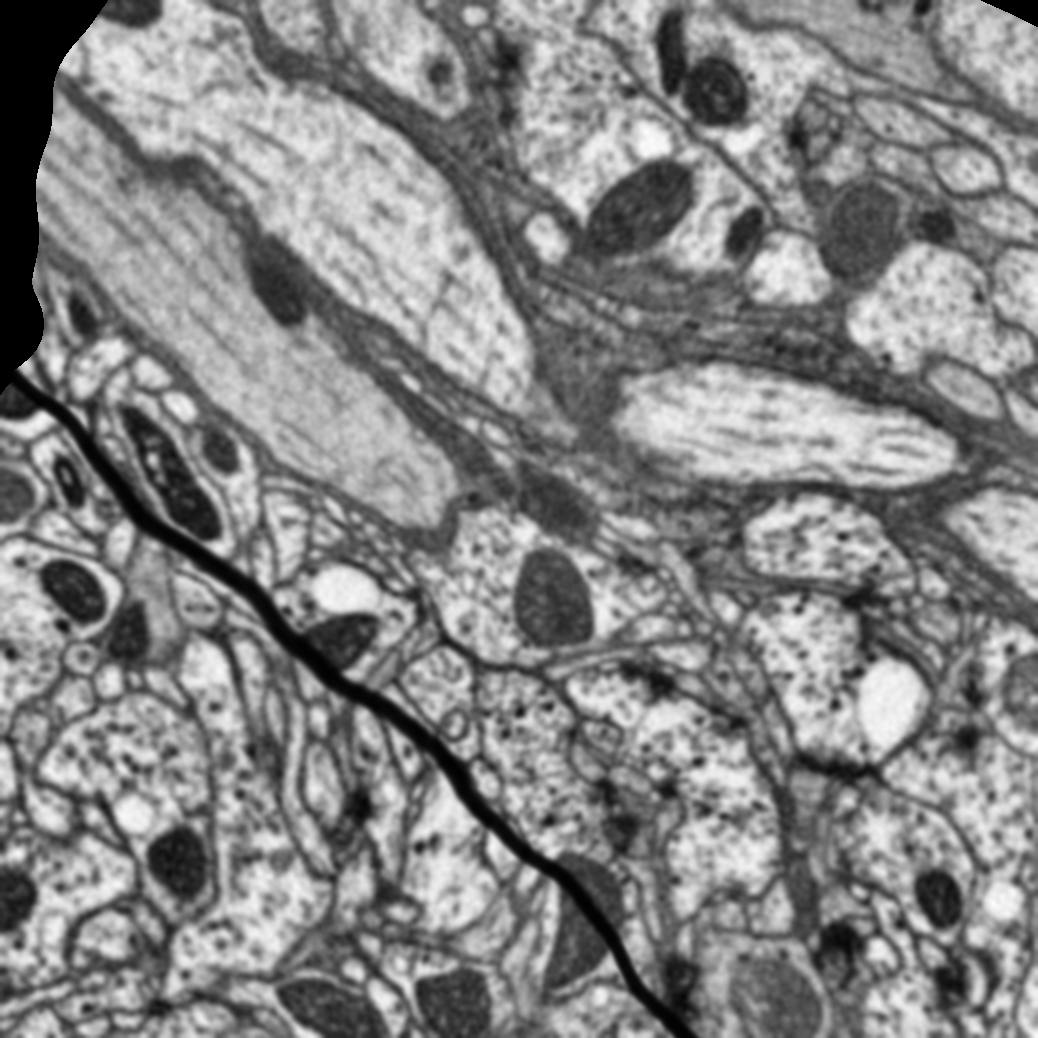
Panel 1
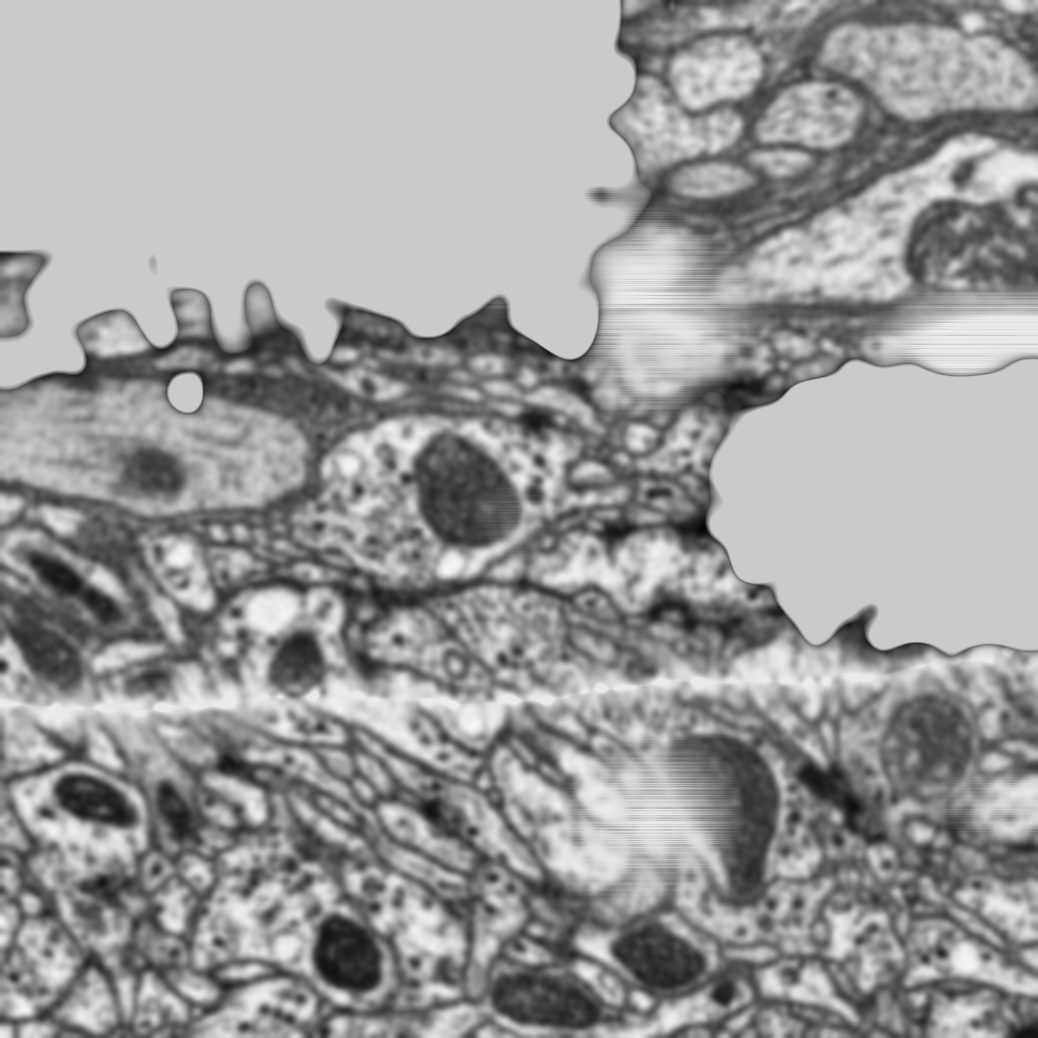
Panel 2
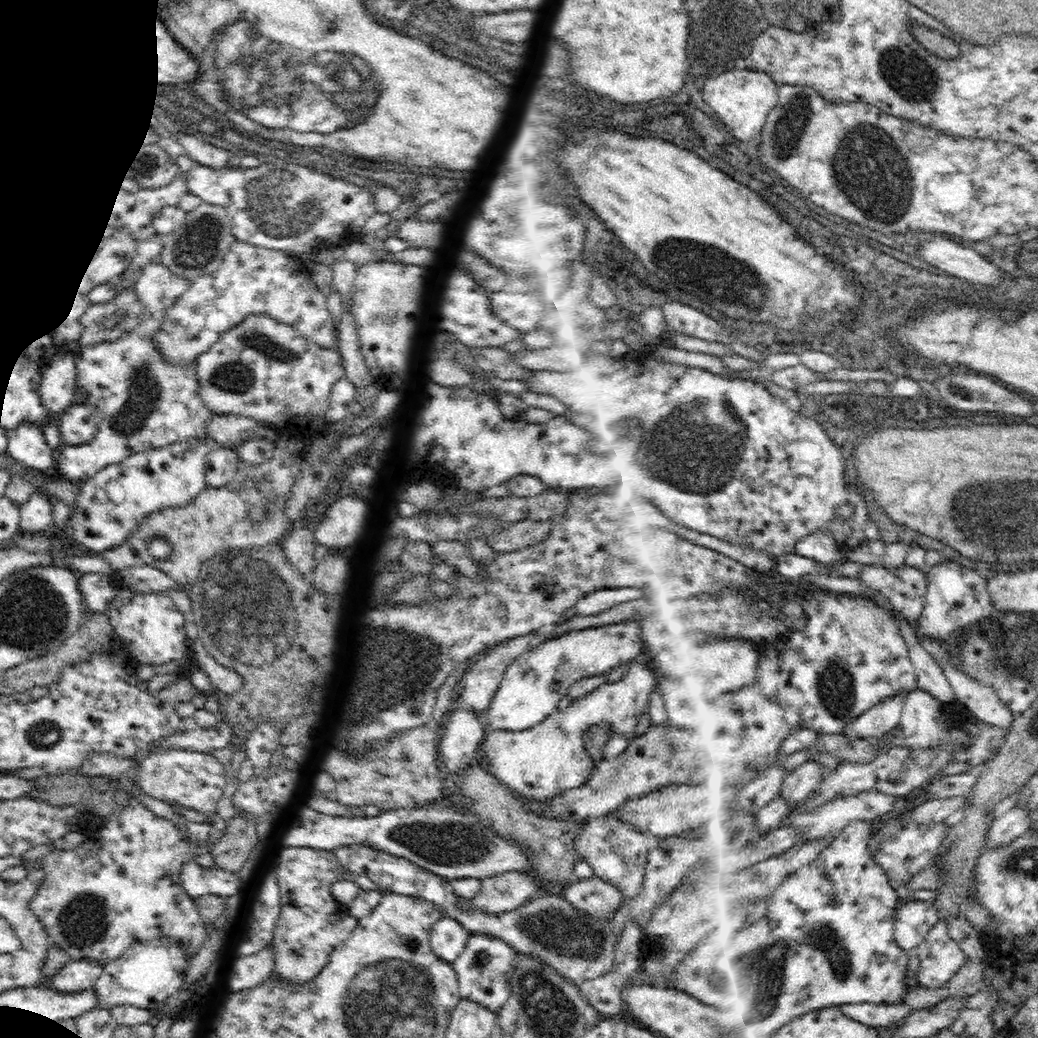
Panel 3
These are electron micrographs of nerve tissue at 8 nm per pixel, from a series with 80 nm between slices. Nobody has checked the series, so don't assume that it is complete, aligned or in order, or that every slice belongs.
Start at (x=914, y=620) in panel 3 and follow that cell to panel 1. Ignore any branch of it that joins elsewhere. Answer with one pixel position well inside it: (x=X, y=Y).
(x=328, y=534)

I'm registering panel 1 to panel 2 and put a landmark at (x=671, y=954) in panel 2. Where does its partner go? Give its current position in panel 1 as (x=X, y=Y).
(x=469, y=1012)

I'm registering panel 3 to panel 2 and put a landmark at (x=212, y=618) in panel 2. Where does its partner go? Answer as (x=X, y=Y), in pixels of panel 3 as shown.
(x=915, y=646)

